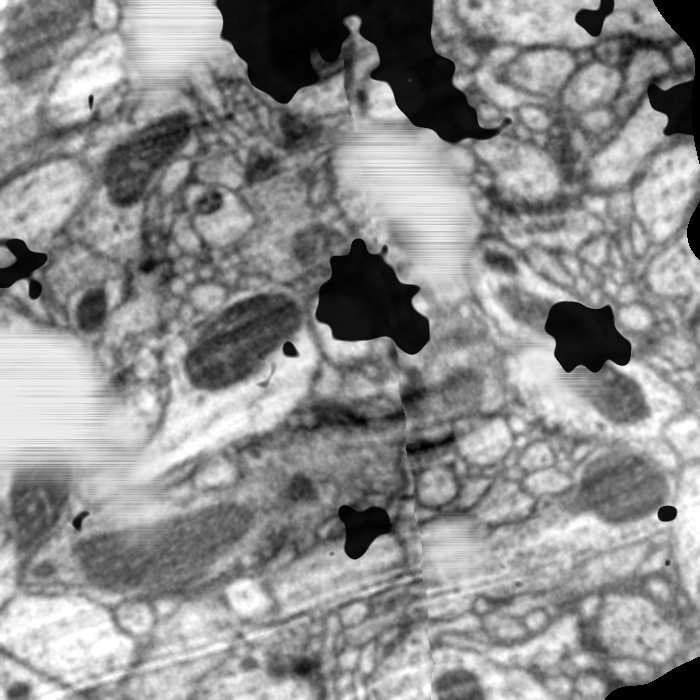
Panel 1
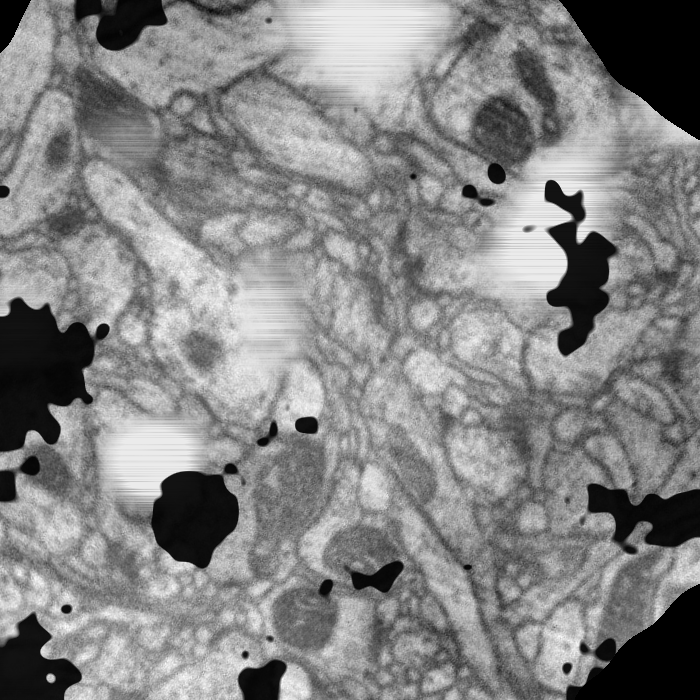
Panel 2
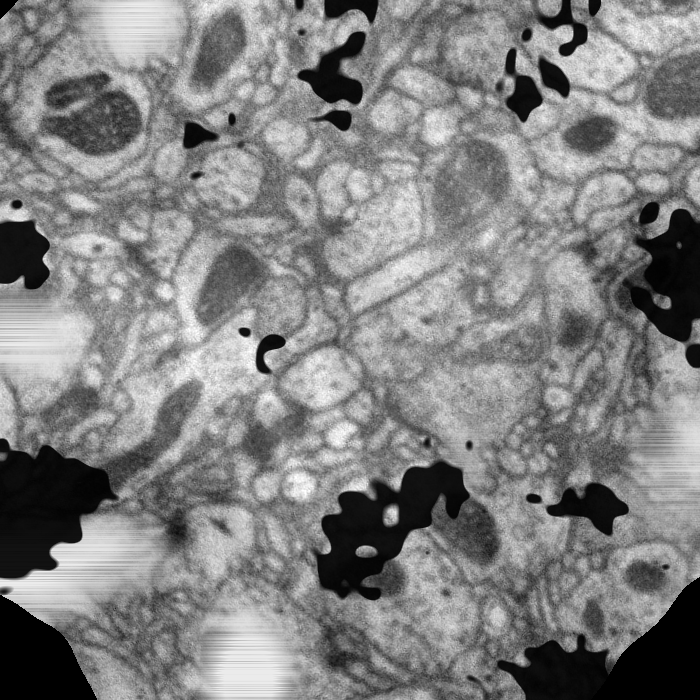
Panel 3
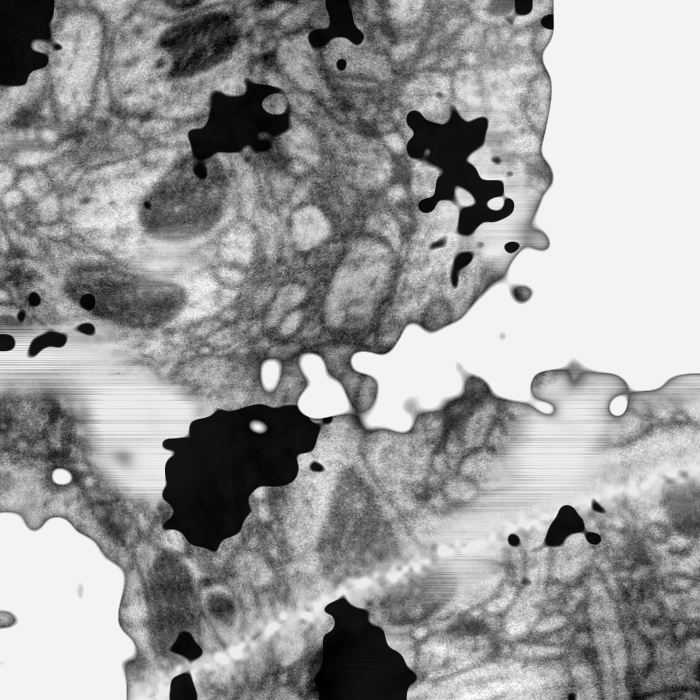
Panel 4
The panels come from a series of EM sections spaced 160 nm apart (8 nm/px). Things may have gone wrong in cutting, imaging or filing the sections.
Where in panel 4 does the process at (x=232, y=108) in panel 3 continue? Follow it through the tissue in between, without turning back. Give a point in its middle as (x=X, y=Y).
(x=628, y=425)

